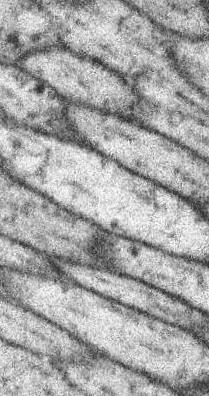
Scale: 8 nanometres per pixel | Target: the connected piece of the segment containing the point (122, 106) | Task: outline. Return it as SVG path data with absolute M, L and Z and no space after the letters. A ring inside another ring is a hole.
M52 47L48 51L28 53L28 55L24 55L17 61L18 66L34 75L34 77L38 77L44 84L52 85L70 103L87 105L88 107L112 112L135 121L134 116L131 115L134 112L131 107L132 104L138 102L136 90L134 89L134 93L132 93L130 87L126 87L124 79L120 79L118 73L112 73L102 63L98 63L94 59L80 57L80 55L72 53L70 49L58 49L58 47ZM112 79L114 79L114 89L112 89ZM116 91L118 91L118 95L116 95Z

